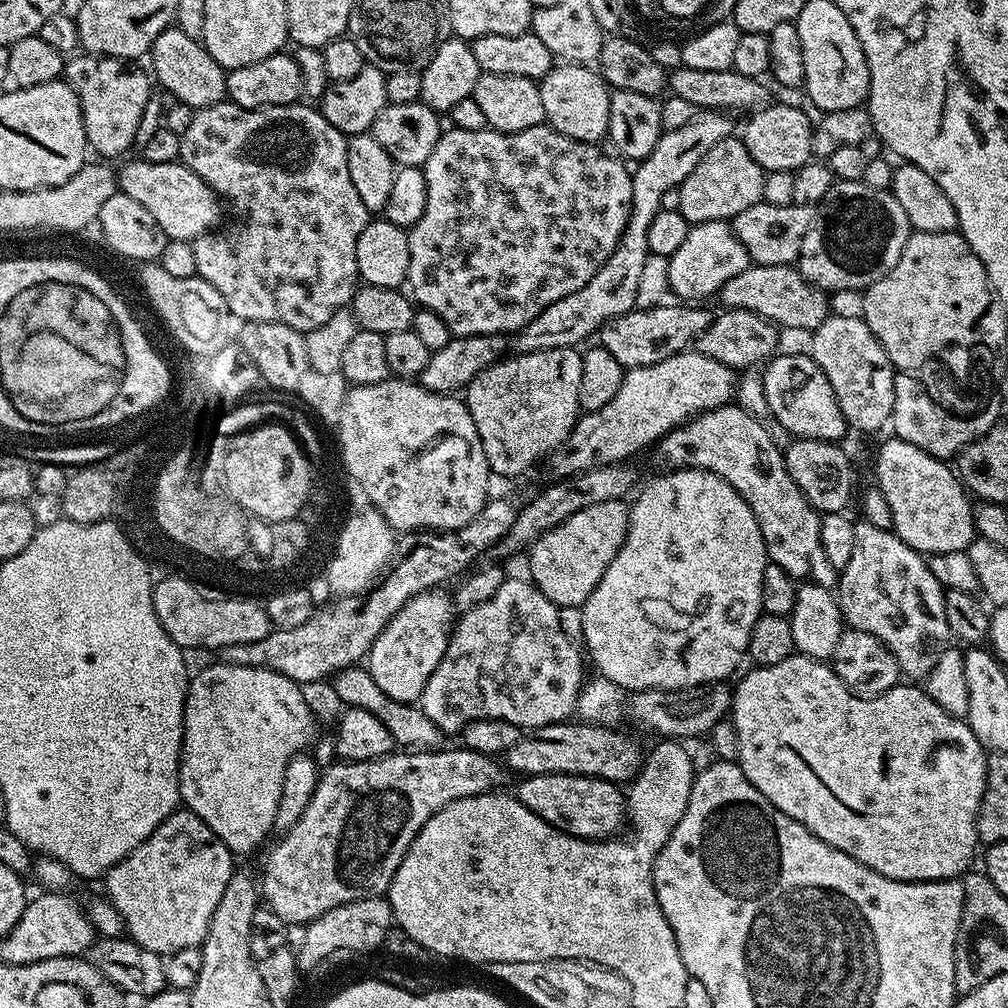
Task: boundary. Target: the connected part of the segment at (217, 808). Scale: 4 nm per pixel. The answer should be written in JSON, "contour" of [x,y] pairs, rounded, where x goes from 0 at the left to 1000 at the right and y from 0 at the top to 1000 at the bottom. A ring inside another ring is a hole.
{"contour":[[[217,657],[204,660],[195,671],[193,668],[187,676],[187,691],[183,697],[183,739],[179,745],[179,793],[182,801],[196,808],[196,812],[200,812],[200,815],[204,815],[204,819],[208,819],[208,823],[212,823],[212,827],[216,827],[216,831],[220,831],[220,835],[232,847],[250,845],[265,829],[271,828],[276,792],[280,788],[280,768],[284,768],[284,760],[290,755],[290,751],[301,747],[314,733],[313,714],[310,711],[310,702],[306,699],[302,687],[303,684],[299,680],[272,665]]]}

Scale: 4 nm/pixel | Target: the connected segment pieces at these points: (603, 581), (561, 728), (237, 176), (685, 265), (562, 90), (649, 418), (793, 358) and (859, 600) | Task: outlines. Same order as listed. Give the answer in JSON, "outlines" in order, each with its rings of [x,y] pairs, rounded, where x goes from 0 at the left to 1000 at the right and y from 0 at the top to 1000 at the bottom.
{"outlines":[[[[673,464],[663,467],[661,472],[655,472],[652,476],[634,485],[635,493],[626,497],[623,509],[623,529],[619,540],[615,543],[615,549],[605,558],[605,562],[597,569],[593,581],[585,589],[585,593],[577,600],[577,632],[581,651],[591,658],[591,663],[596,672],[611,679],[617,685],[624,688],[640,687],[641,685],[657,685],[658,687],[676,687],[682,683],[691,683],[697,679],[713,679],[721,676],[722,670],[740,655],[742,638],[744,637],[744,625],[748,625],[748,617],[756,609],[754,598],[756,597],[756,564],[754,563],[754,543],[750,542],[752,534],[742,534],[742,528],[738,522],[730,516],[726,516],[726,508],[722,502],[722,496],[730,496],[730,504],[738,504],[742,499],[724,482],[717,474],[698,464]]],[[[582,716],[567,717],[543,718],[517,729],[516,734],[506,740],[502,747],[503,761],[509,767],[516,766],[517,771],[538,768],[588,770],[616,780],[630,774],[635,763],[640,761],[641,754],[634,740],[625,731],[610,726],[610,721]]],[[[229,101],[210,103],[206,107],[195,107],[191,113],[188,125],[185,125],[185,133],[179,135],[179,159],[186,167],[192,169],[204,185],[218,195],[219,199],[230,201],[232,209],[238,213],[235,222],[227,224],[223,230],[211,228],[203,234],[189,239],[194,261],[194,273],[212,284],[216,291],[224,298],[224,304],[231,314],[238,319],[276,319],[288,323],[292,327],[303,331],[310,329],[326,319],[338,307],[348,303],[349,296],[355,285],[355,232],[363,228],[367,212],[363,204],[359,204],[359,196],[355,196],[355,188],[351,188],[351,181],[347,177],[347,169],[343,166],[344,138],[340,131],[336,131],[313,106],[302,101],[285,103],[284,105],[268,105],[267,107],[241,107]]],[[[721,218],[686,223],[681,232],[681,240],[669,248],[669,252],[663,255],[663,260],[663,285],[666,293],[679,300],[698,300],[701,294],[709,295],[714,285],[728,276],[728,272],[736,272],[736,268],[744,264],[740,244],[732,240],[726,223]]],[[[556,62],[540,74],[535,84],[544,126],[570,139],[595,141],[602,136],[607,91],[590,66]]],[[[689,347],[674,349],[657,359],[649,359],[649,363],[622,366],[613,391],[601,403],[579,409],[558,443],[547,449],[551,471],[563,474],[593,462],[626,457],[638,444],[646,440],[648,443],[662,429],[676,425],[695,409],[727,400],[731,380],[727,366]]],[[[782,349],[779,353],[771,351],[757,362],[756,376],[766,413],[779,424],[783,434],[836,438],[842,423],[837,417],[835,403],[831,403],[831,395],[827,395],[827,383],[819,379],[819,371],[815,371],[805,352],[793,353],[790,349]]],[[[849,520],[847,550],[831,571],[833,608],[837,610],[840,622],[859,625],[859,629],[867,629],[867,633],[876,637],[889,654],[894,668],[902,676],[916,676],[917,672],[923,669],[923,665],[927,665],[927,657],[931,657],[932,651],[942,642],[937,600],[938,586],[931,573],[923,569],[920,555],[896,540],[888,528],[866,520]]]]}

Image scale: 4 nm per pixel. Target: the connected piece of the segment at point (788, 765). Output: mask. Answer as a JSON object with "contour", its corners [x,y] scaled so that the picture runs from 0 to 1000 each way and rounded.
{"contour":[[[787,649],[768,661],[750,661],[728,679],[724,713],[732,724],[733,759],[740,772],[772,804],[788,812],[796,819],[804,822],[809,829],[815,831],[825,841],[843,847],[855,859],[871,863],[879,871],[888,873],[947,873],[961,860],[964,848],[970,842],[968,813],[978,780],[978,760],[980,750],[976,741],[966,732],[962,720],[951,710],[938,708],[931,696],[924,694],[916,682],[905,677],[894,677],[888,683],[870,690],[849,690],[827,669],[824,658],[809,655],[803,651]]]}

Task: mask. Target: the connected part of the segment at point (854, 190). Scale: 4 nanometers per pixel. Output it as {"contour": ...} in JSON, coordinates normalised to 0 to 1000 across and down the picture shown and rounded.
{"contour":[[[852,179],[826,182],[823,192],[816,202],[813,203],[810,215],[806,217],[804,228],[800,228],[800,236],[796,236],[796,248],[792,265],[796,276],[800,276],[809,286],[817,287],[818,291],[845,290],[862,286],[871,276],[875,276],[895,256],[895,248],[907,227],[899,216],[899,208],[891,204],[884,189],[876,190],[859,185]]]}

